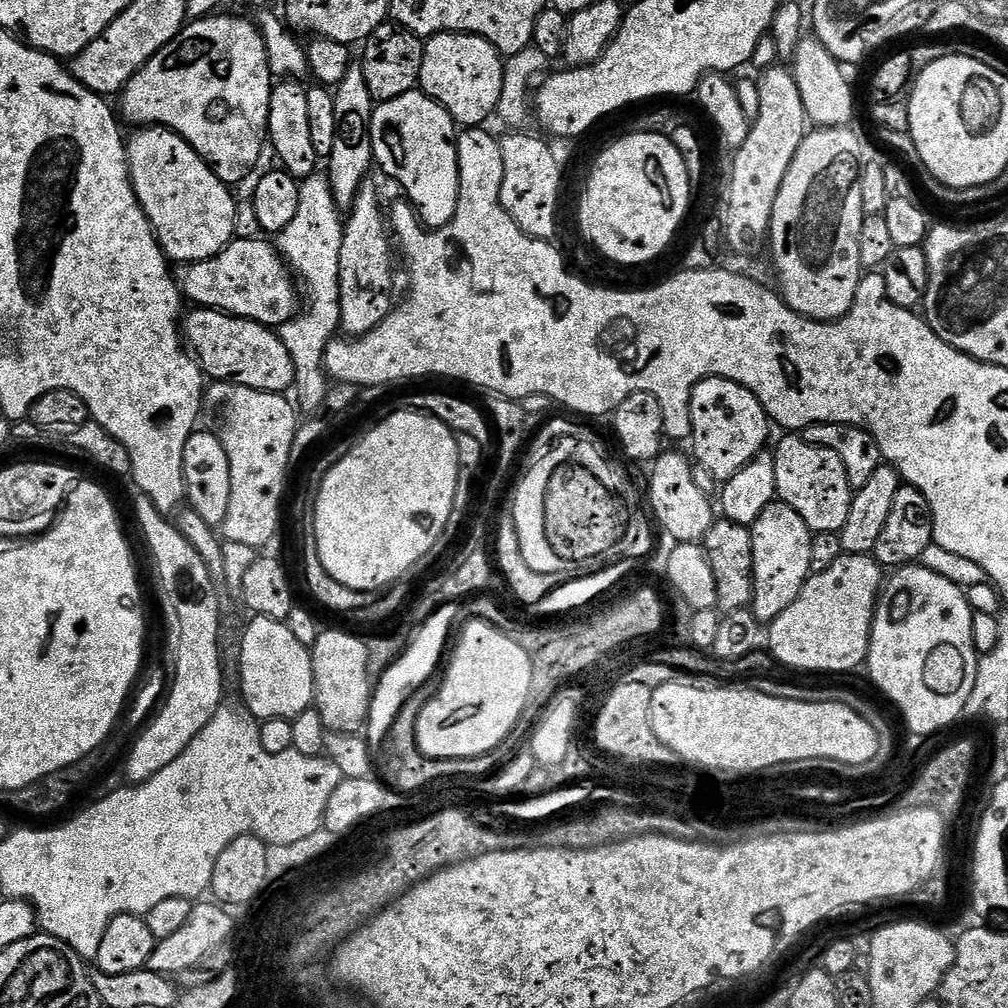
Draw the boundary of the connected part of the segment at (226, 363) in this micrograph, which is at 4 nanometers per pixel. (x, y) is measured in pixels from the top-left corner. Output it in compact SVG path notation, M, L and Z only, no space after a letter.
M196 306L191 310L193 312L189 316L187 313L183 317L182 336L209 381L241 384L242 386L250 386L254 390L281 394L287 393L295 385L294 362L290 358L290 350L286 350L286 346L282 346L279 331L253 320L243 320L241 316L230 316L227 312L215 312L212 308Z

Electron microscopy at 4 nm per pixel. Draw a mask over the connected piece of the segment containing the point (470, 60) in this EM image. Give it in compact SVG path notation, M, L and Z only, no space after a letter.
M439 32L436 36L427 37L424 46L424 57L422 58L422 70L420 71L420 83L419 87L426 93L431 100L436 100L441 104L452 116L452 119L456 121L460 126L484 126L487 125L488 120L492 115L497 113L499 106L499 99L503 92L503 76L504 65L506 63L505 57L500 55L499 50L490 42L486 42L486 38L481 36L471 36L469 32Z

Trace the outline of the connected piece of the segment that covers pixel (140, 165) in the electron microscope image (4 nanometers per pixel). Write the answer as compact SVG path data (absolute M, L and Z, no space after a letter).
M144 126L136 132L133 136L129 135L126 140L126 147L128 150L128 172L132 175L132 185L136 191L138 202L142 206L142 210L147 214L148 221L152 223L152 230L156 233L156 240L160 243L160 248L164 251L165 256L169 261L176 262L181 260L184 266L191 266L200 260L208 260L212 256L219 254L225 246L232 243L236 232L236 200L232 197L233 189L222 183L216 176L216 172L211 164L207 164L201 156L194 151L185 140L170 128L162 128L159 126Z

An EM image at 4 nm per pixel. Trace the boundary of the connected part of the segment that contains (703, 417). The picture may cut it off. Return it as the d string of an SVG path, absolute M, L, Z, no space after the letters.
M708 376L704 380L699 380L692 388L692 394L688 398L688 424L692 428L692 452L696 455L695 463L711 474L713 481L723 482L729 480L742 466L746 466L758 455L765 451L768 440L768 428L770 421L766 410L754 398L750 390L746 390L738 382L727 380L721 376Z

